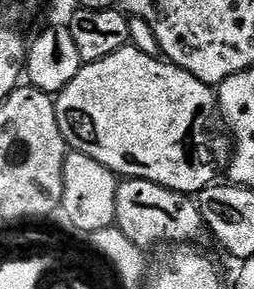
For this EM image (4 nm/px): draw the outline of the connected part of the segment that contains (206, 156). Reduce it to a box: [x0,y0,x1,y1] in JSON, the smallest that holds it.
[54,47,234,195]

